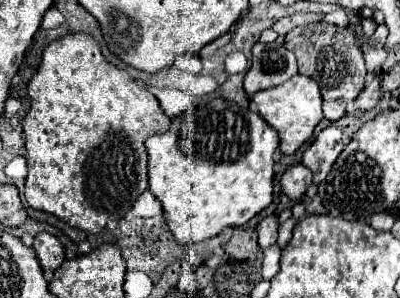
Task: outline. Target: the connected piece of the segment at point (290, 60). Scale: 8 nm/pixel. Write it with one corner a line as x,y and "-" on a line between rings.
257,41
253,45
253,57
251,57
251,69
245,75
243,87
247,95
255,95
257,91
271,89
275,85
285,83
297,73
297,61
295,55
279,41
273,43
261,43

